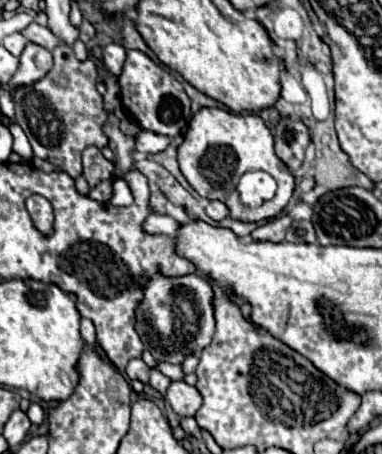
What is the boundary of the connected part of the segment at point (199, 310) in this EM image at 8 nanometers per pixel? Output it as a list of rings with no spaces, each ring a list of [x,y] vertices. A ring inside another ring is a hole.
[[[155,272],[143,286],[143,300],[135,312],[135,330],[145,348],[159,362],[181,364],[185,356],[199,356],[215,332],[213,288],[197,274],[165,276]]]

